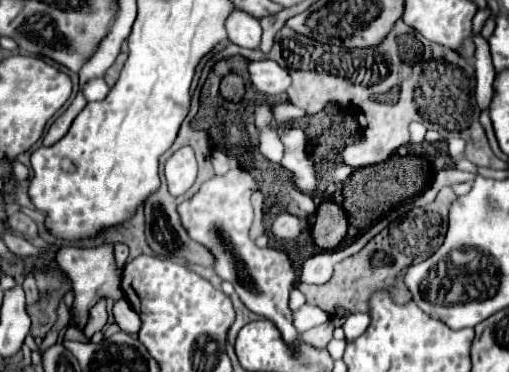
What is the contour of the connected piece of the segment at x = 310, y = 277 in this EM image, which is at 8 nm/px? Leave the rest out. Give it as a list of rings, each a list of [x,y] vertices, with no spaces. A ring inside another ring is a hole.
[[[361,236],[345,246],[345,248],[337,248],[337,250],[327,250],[327,252],[319,252],[311,258],[307,258],[301,266],[301,274],[299,274],[299,282],[305,282],[305,284],[325,284],[329,278],[331,278],[331,272],[333,272],[333,266],[337,262],[341,262],[343,258],[349,258],[353,256],[355,252],[359,252],[365,244],[361,242]]]

